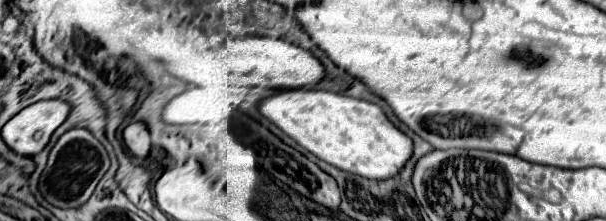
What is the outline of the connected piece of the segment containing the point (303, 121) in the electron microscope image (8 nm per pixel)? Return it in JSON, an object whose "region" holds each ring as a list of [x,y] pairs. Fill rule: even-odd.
{"region":[[[295,89],[267,97],[261,101],[259,109],[267,119],[319,159],[367,179],[383,181],[399,175],[413,155],[413,139],[397,129],[379,105],[369,101],[345,97],[333,91]],[[363,121],[371,125],[365,127],[361,125]]]}

